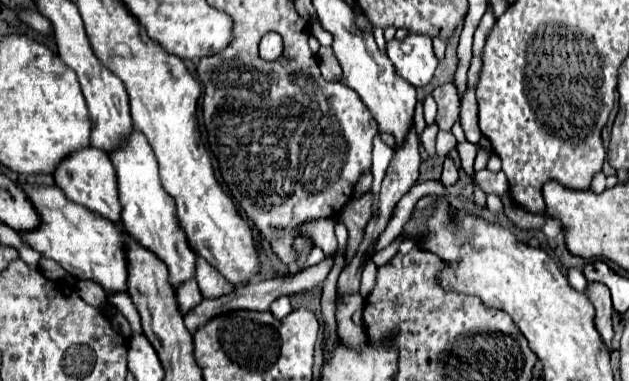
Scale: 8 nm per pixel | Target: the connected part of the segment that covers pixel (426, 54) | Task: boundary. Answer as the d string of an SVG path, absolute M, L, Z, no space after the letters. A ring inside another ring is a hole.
M410 33L402 41L388 41L386 53L396 65L398 75L404 77L412 87L424 87L432 79L438 65L432 51L432 39L422 33Z

